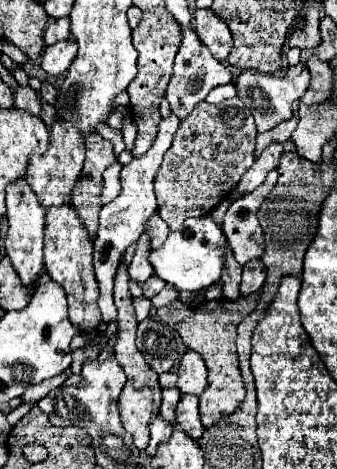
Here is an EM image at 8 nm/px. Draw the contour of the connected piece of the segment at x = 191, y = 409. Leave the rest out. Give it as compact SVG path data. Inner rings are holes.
M182 396L182 400L176 406L176 420L184 428L184 432L198 440L202 434L202 424L200 424L200 414L198 414L198 398L196 396Z

